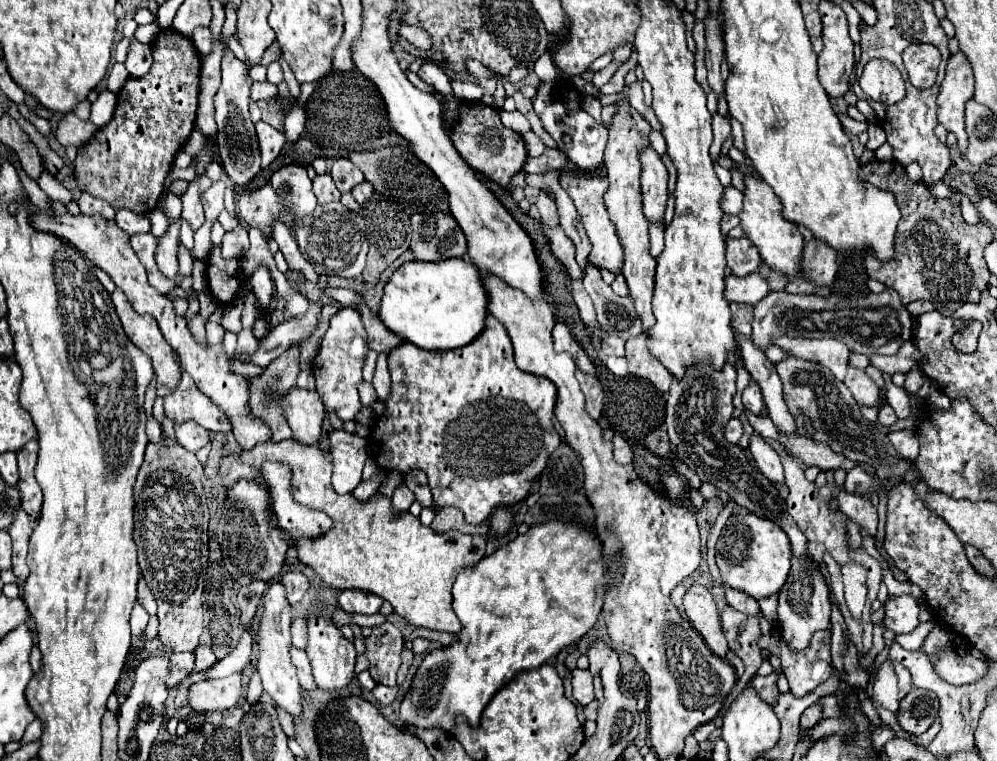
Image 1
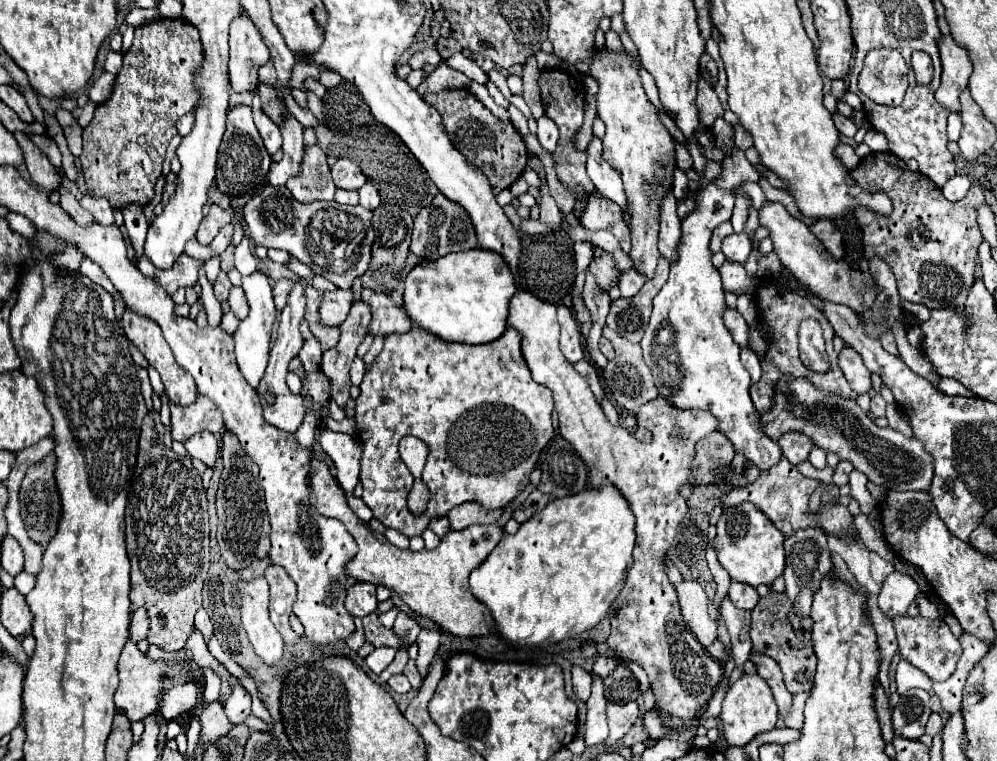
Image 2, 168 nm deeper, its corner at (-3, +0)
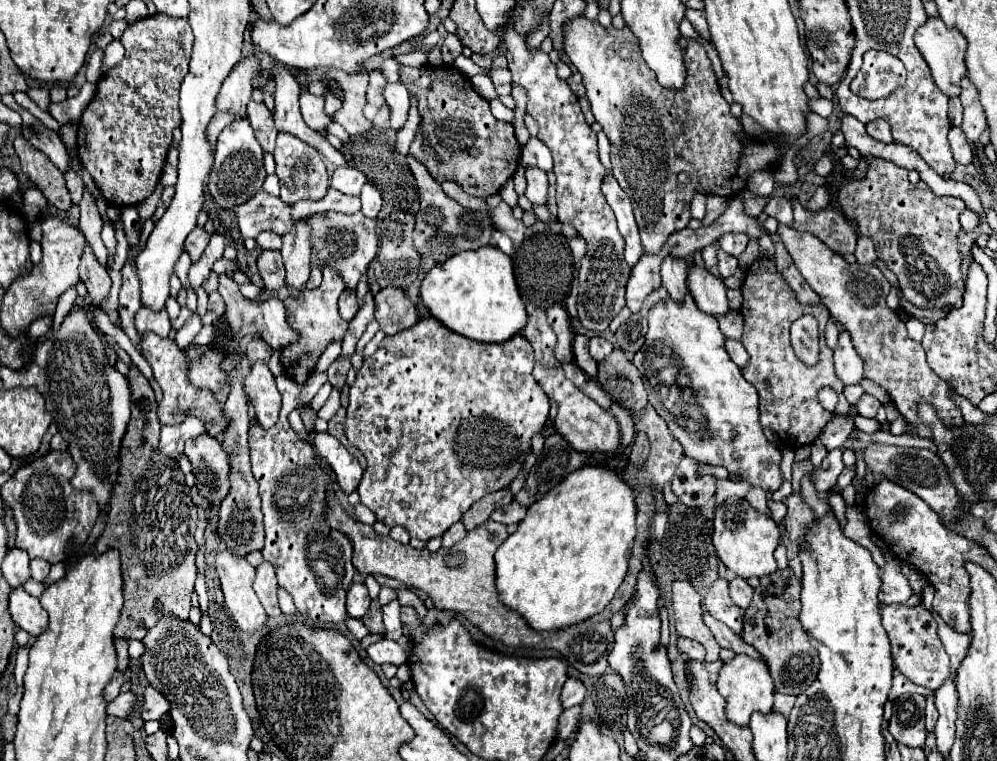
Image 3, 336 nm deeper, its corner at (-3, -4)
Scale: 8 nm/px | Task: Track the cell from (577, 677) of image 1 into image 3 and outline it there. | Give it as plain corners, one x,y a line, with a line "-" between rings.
569,677
563,685
563,693
561,693
561,703
563,707
573,707
573,705
581,705
585,699
585,683
579,677

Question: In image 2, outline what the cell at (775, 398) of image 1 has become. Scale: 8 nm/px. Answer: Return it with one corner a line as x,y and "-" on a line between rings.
727,307
723,311
723,323
729,329
729,333
733,335
735,343
741,347
747,347
747,339
749,339
749,331
747,331
747,323
745,319
731,307

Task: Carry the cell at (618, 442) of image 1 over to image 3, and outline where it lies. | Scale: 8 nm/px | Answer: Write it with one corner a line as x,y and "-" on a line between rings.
589,381
585,387
581,387
581,391
583,391
585,395
589,395
601,409
609,409
609,407
611,407
609,395
607,395
595,381

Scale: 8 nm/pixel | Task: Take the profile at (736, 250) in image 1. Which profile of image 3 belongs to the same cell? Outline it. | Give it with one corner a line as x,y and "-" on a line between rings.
725,233
719,237
721,249
733,257
739,257
745,251
747,241
749,241
749,237
745,233

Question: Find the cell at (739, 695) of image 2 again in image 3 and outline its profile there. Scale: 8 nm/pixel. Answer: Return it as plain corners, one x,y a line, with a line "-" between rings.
735,655
733,661
725,663
719,679
717,679
717,689
721,693
721,697
727,701
725,707
725,717
739,727
749,727
749,717
751,713
759,711
759,713
771,713
773,709
773,679
769,675
769,669
765,665
765,661
757,661
745,655

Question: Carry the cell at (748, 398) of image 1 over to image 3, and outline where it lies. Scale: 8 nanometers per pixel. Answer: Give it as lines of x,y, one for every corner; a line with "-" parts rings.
727,339
727,351
729,351
729,357
737,363
737,367
747,367
749,363
749,353
745,351
743,343
741,341
733,341
733,339

